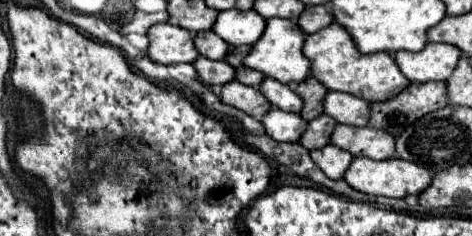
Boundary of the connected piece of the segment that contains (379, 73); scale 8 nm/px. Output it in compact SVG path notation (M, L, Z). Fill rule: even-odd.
M331 23L329 27L307 35L303 53L311 61L311 75L317 81L321 81L329 91L343 91L373 103L391 99L397 95L397 91L409 85L409 81L401 75L397 63L389 53L361 55L349 33L343 27L339 27L339 23Z

